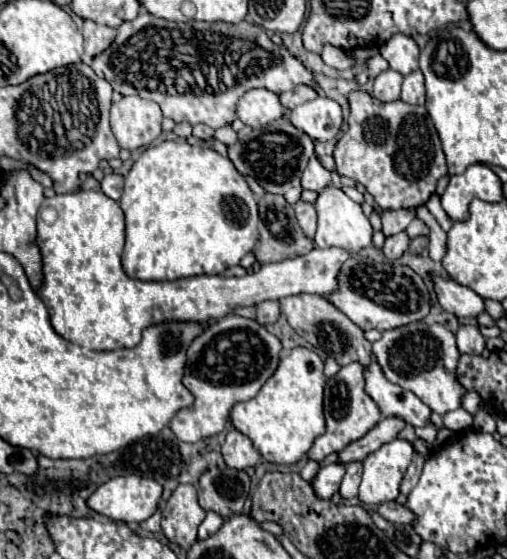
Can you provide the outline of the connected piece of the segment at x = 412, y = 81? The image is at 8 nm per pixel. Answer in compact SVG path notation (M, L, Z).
M415 70L405 76L401 100L407 104L417 104L417 106L425 104L425 80L423 80L421 70Z

